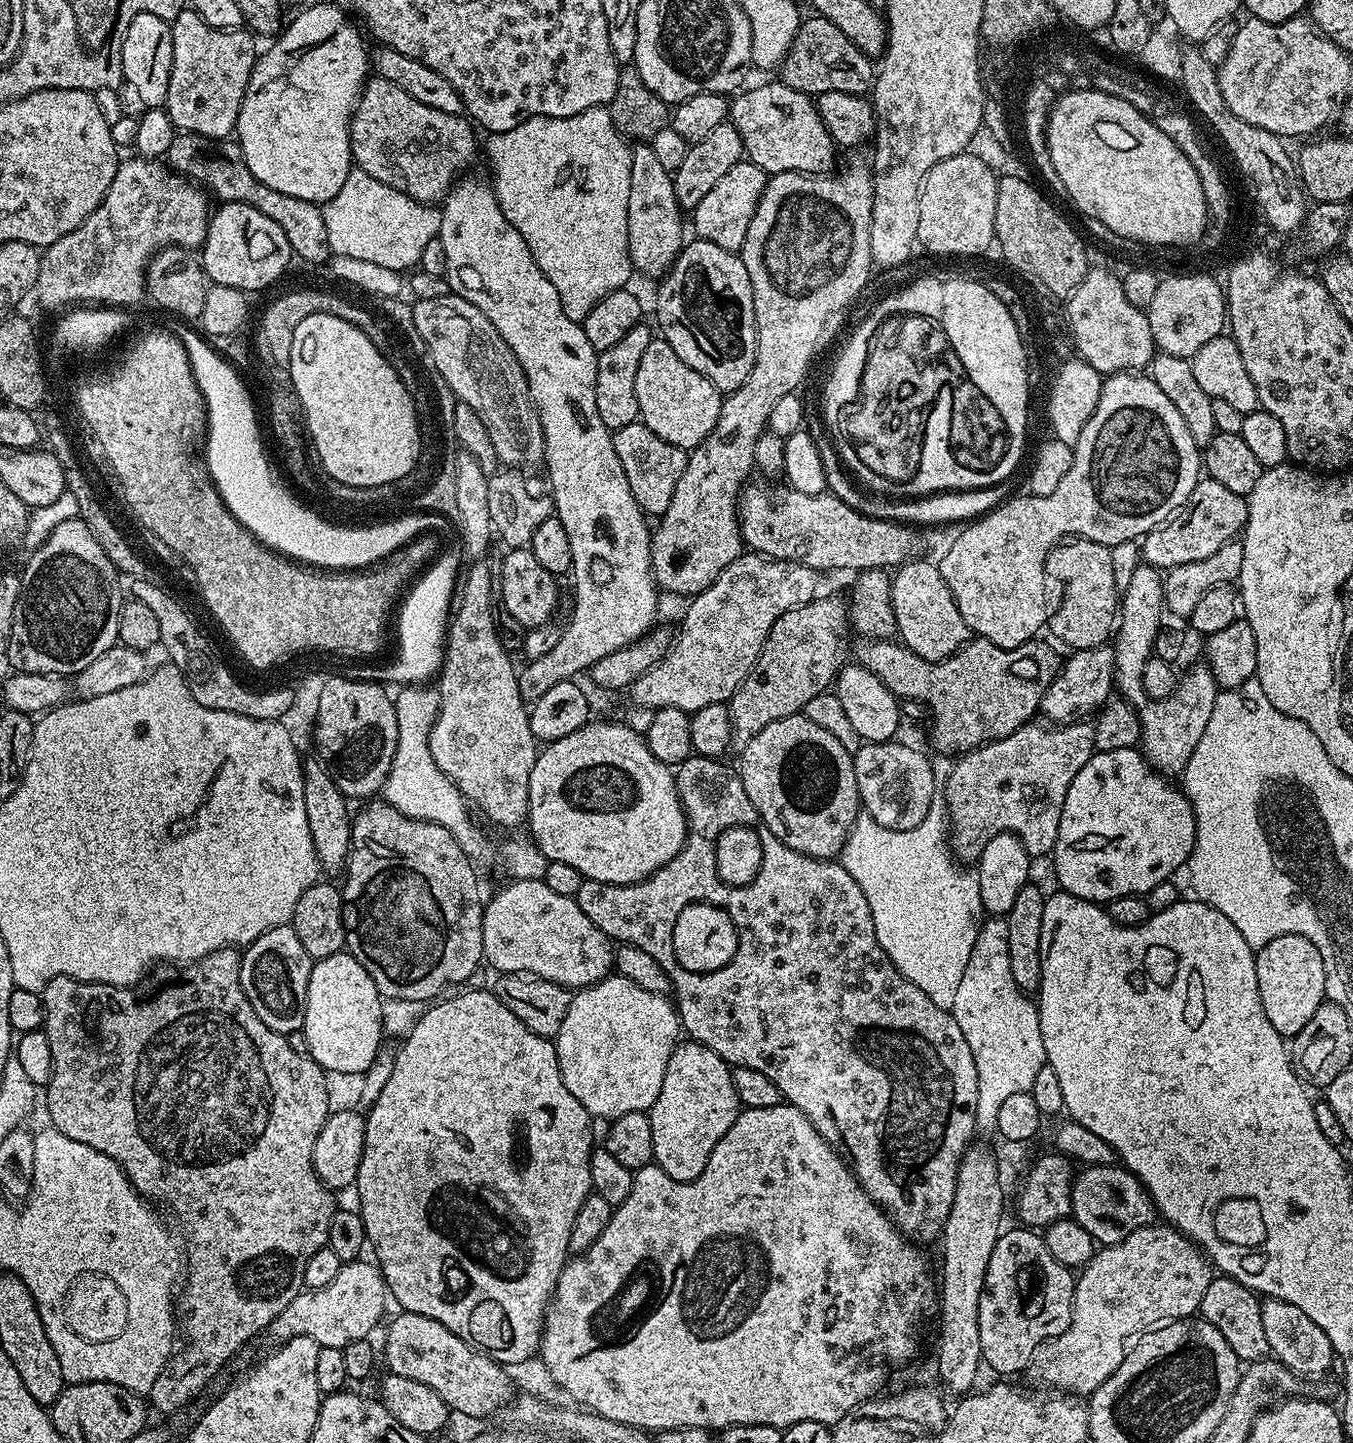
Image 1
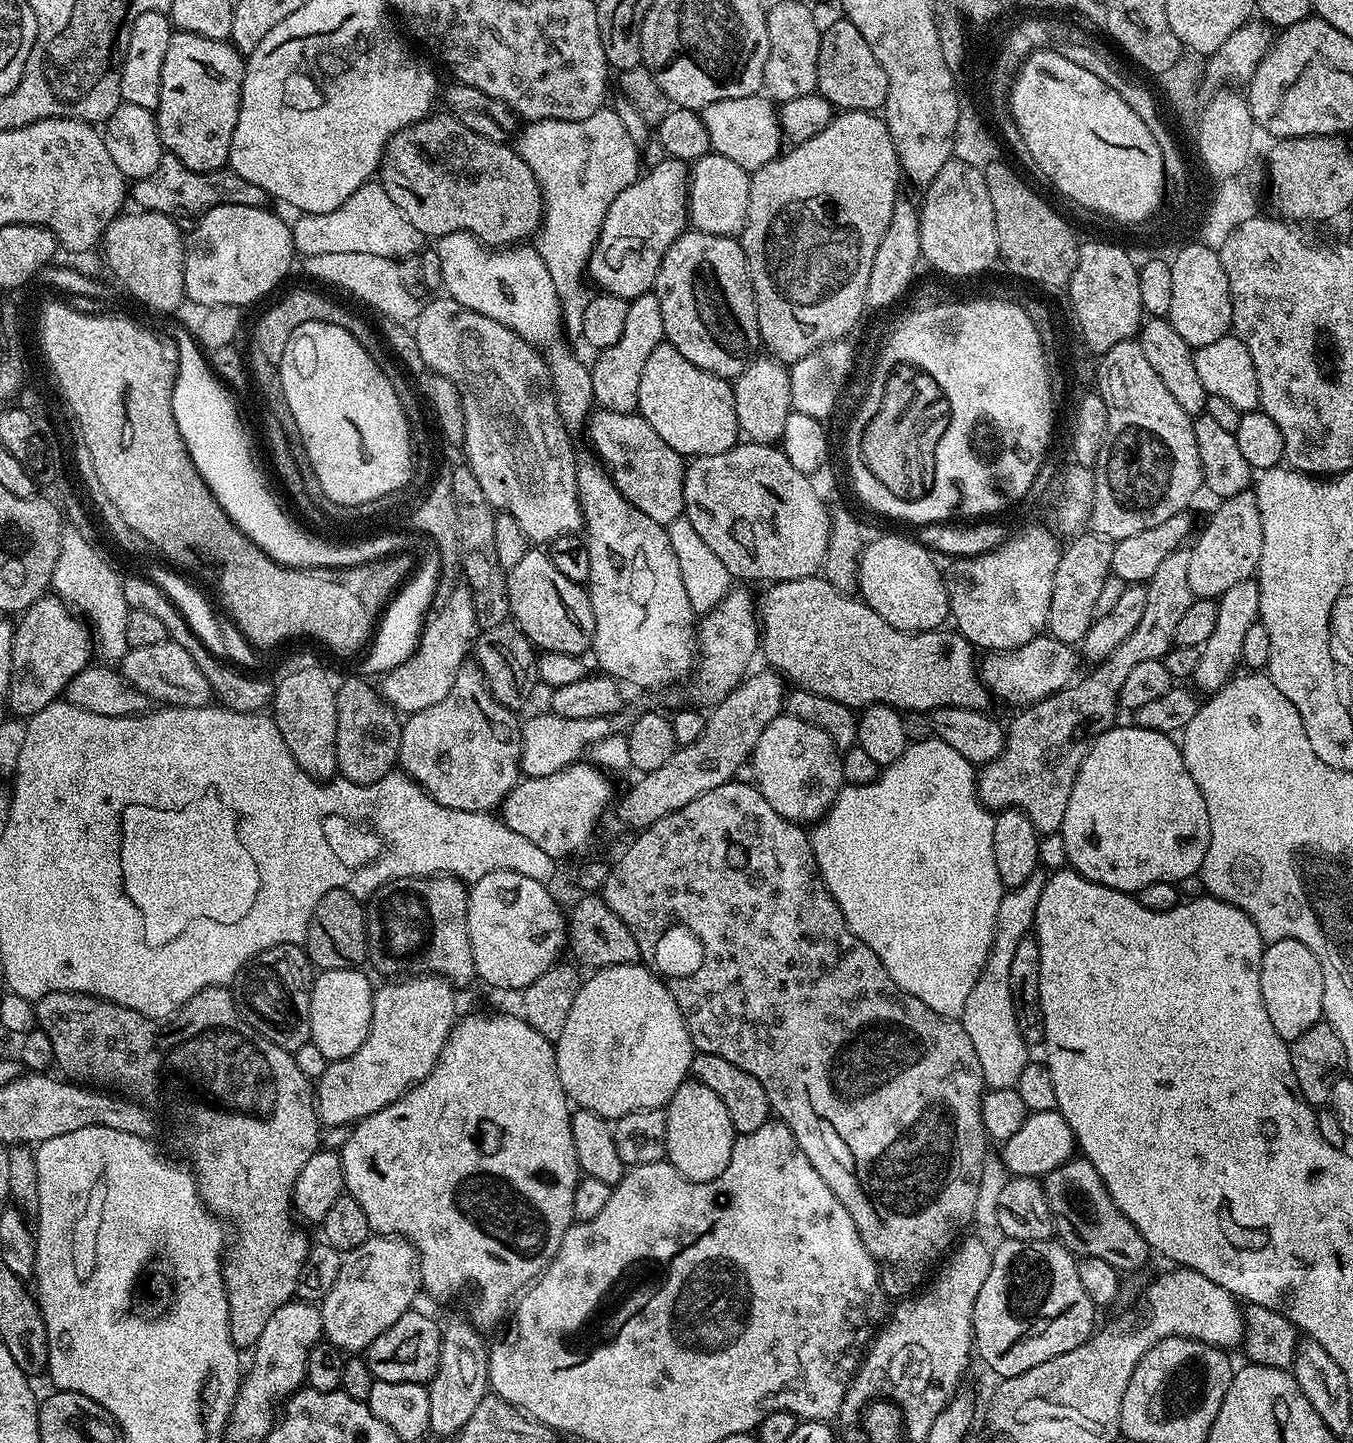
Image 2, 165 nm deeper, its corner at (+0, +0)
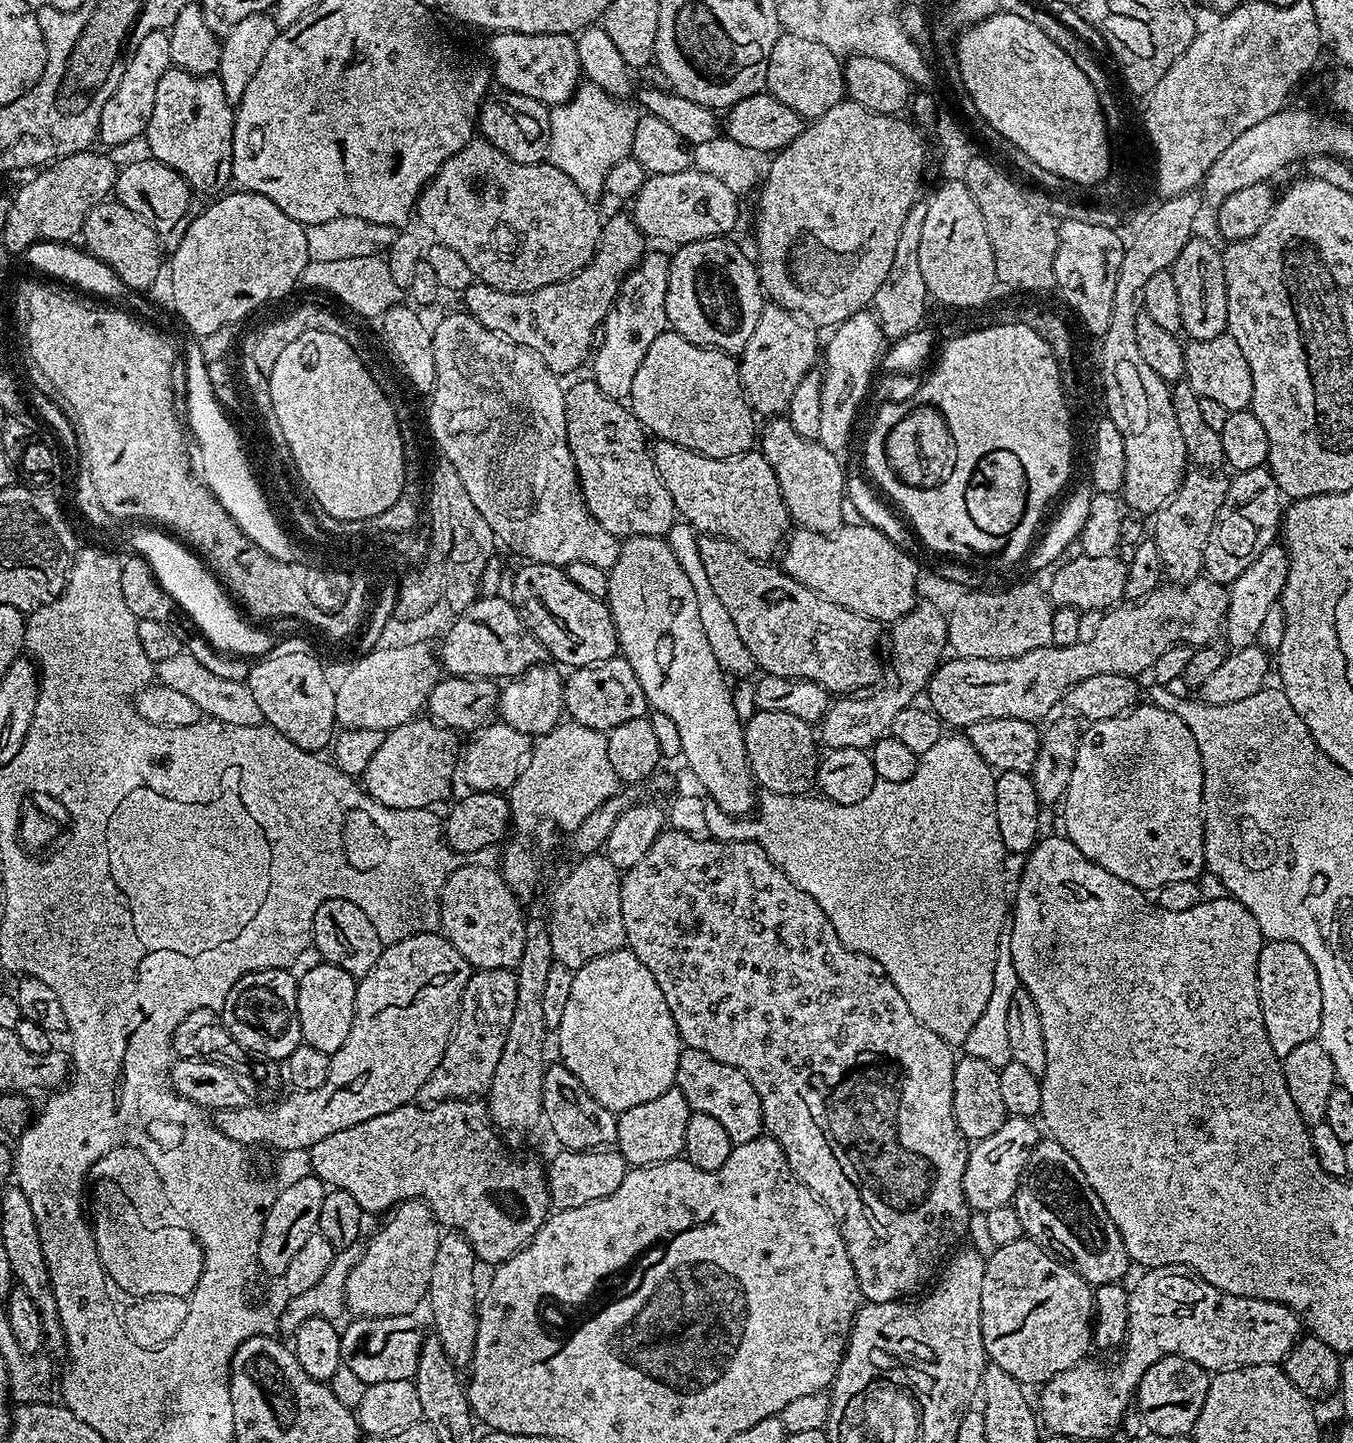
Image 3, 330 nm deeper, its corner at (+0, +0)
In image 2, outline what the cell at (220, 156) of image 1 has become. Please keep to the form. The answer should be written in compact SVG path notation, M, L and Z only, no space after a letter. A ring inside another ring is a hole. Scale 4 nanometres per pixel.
M164 154L154 172L135 181L130 188L130 196L136 199L135 207L145 212L166 214L177 222L195 222L223 204L230 206L265 207L266 194L262 186L246 182L235 170L217 170L214 172L195 172L190 170L171 154Z

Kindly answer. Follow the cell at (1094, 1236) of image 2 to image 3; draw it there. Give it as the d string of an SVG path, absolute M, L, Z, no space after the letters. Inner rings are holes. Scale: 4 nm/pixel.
M1051 1138L1041 1139L1030 1154L1024 1175L1016 1188L1014 1207L1025 1237L1035 1240L1057 1260L1073 1268L1089 1286L1123 1281L1130 1269L1128 1251L1118 1226L1106 1214L1102 1198L1094 1194L1082 1166Z

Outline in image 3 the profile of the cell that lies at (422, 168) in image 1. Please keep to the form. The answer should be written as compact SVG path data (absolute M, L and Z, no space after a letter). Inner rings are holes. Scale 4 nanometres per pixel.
M473 138L465 148L458 150L458 154L454 154L446 161L436 176L424 185L423 190L420 191L420 199L416 201L414 212L417 217L420 215L421 222L432 231L431 239L437 244L454 250L454 254L459 254L462 262L466 262L466 266L479 283L489 284L491 288L497 288L503 292L533 292L542 286L550 286L554 282L570 279L592 261L600 241L602 227L602 216L596 213L596 208L592 204L595 203L590 197L582 190L578 190L578 186L574 186L574 182L570 182L570 178L566 178L566 174L562 174L562 170L558 170L553 164L514 162L510 158L506 158L506 154L502 154L502 150L495 148L488 140Z

